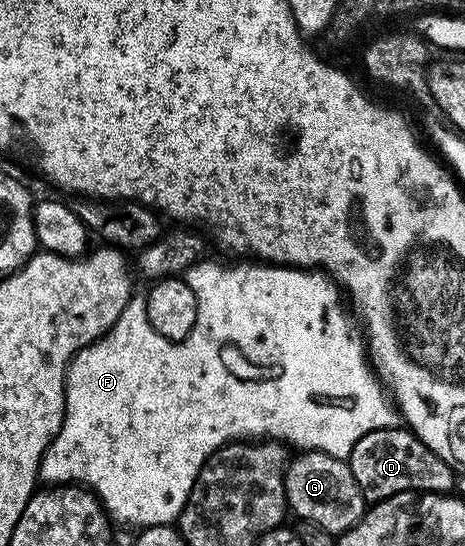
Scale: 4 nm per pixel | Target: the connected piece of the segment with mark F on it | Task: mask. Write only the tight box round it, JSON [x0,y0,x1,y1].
[39,260,398,520]

